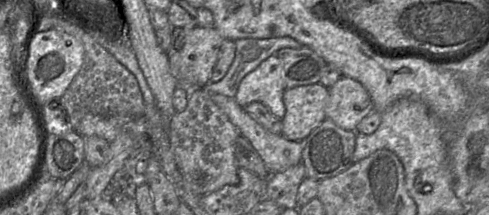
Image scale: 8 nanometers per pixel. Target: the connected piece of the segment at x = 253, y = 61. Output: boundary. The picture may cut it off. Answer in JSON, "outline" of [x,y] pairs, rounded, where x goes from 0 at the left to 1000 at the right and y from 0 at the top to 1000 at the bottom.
{"outline":[[[593,172],[552,181],[487,181],[481,195],[481,270],[462,353],[444,386],[425,386],[421,433],[479,456],[495,372],[538,284],[571,233],[611,223],[616,209]]]}

